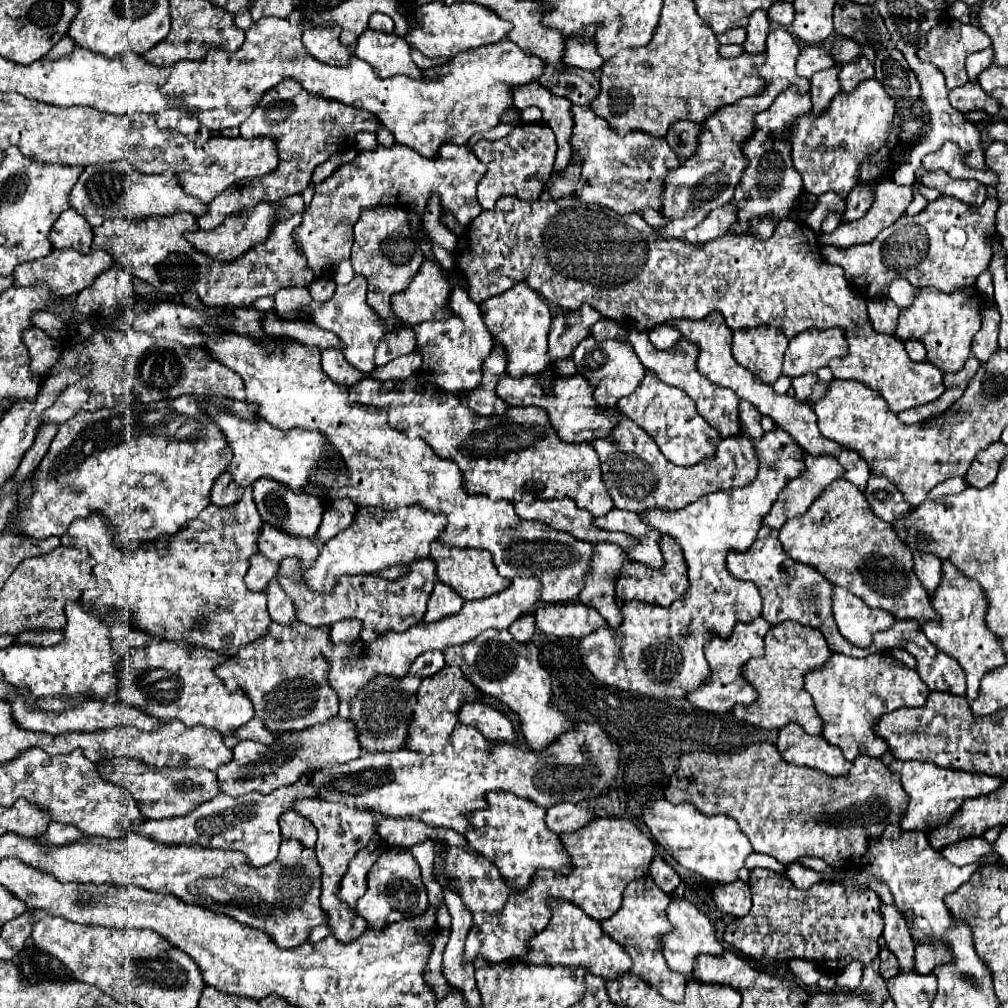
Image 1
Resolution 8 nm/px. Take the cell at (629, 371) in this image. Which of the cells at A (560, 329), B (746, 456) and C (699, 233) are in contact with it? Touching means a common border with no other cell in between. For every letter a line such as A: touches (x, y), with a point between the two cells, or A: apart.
A: touches (577, 344)
B: touches (608, 407)
C: apart

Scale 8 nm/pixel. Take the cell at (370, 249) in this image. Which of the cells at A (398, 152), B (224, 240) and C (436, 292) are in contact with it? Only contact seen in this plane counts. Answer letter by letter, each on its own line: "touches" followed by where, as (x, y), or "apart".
A: touches (360, 215)
B: apart
C: touches (400, 291)

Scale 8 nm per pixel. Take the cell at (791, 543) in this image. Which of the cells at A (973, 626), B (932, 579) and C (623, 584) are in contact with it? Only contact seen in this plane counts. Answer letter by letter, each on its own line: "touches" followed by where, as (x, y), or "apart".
A: touches (934, 610)
B: touches (918, 577)
C: apart

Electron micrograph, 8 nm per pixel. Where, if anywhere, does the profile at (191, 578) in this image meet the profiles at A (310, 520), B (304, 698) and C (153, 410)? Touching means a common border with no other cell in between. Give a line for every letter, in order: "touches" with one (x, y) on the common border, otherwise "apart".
A: touches (256, 505)
B: touches (251, 642)
C: touches (113, 530)

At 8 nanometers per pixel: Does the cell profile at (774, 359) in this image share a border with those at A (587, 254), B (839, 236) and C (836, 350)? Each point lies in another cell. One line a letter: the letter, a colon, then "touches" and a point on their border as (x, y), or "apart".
A: touches (765, 324)
B: apart
C: touches (784, 357)

